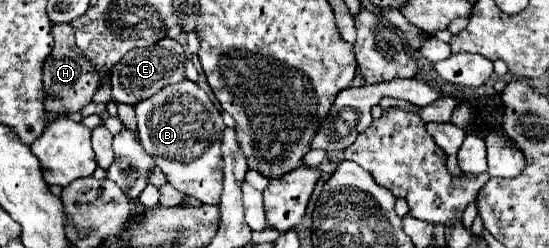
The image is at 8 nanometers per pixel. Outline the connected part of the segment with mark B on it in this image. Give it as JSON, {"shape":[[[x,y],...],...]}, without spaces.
{"shape":[[[191,80],[169,84],[149,100],[139,102],[135,114],[141,144],[163,170],[167,182],[203,204],[219,204],[219,196],[223,193],[221,132],[225,130],[225,124],[205,90]]]}

